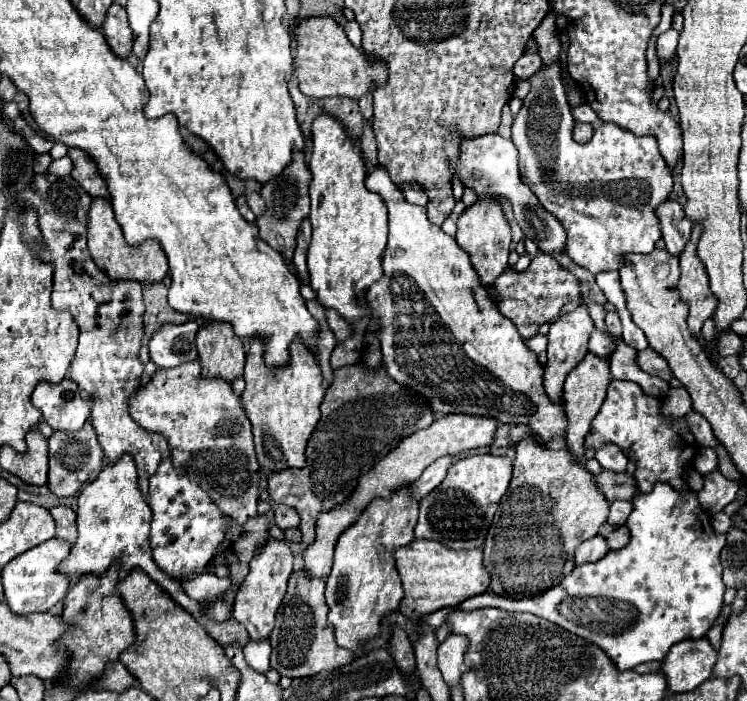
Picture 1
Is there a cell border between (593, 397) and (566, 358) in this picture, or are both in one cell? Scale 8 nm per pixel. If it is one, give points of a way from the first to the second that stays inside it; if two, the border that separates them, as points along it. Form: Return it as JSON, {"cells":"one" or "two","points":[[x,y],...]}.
{"cells":"two","points":[[562,401],[565,378],[569,375],[569,372],[571,372],[571,370],[581,360],[583,360],[583,358],[588,354],[588,352]]}

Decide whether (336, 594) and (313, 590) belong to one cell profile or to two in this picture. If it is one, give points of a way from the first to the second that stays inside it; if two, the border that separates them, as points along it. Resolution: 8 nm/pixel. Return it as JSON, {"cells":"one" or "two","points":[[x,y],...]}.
{"cells":"two","points":[[325,580],[326,590],[324,595],[329,607],[328,623],[334,626],[337,644],[353,651],[356,657]]}

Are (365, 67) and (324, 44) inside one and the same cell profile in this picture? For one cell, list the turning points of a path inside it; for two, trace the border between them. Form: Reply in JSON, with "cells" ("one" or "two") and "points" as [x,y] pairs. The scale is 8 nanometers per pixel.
{"cells":"one","points":[[346,52]]}

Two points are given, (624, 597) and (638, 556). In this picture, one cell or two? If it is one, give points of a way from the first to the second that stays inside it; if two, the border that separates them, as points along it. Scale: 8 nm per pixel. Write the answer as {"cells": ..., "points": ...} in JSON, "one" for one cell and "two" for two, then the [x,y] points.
{"cells":"one","points":[[637,573]]}

